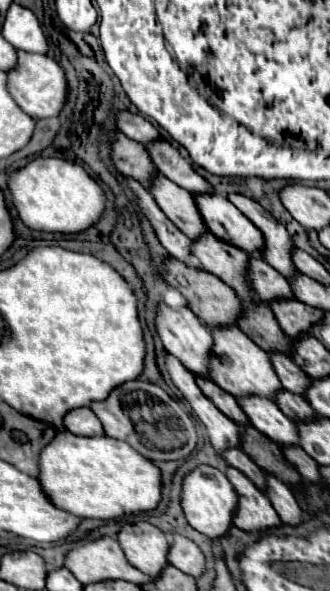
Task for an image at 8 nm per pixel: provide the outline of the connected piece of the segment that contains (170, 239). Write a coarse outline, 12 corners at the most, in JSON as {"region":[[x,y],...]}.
{"region":[[127,179],[159,241],[175,259],[197,267],[193,241],[167,219],[141,183]]}

